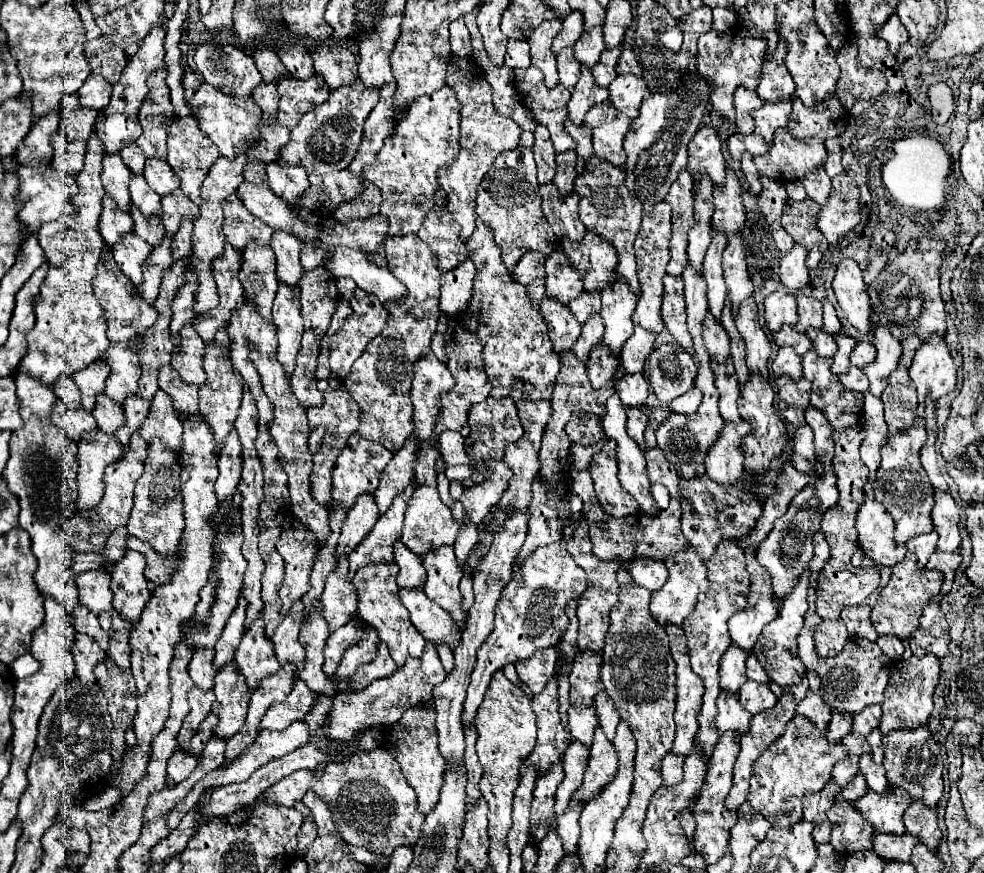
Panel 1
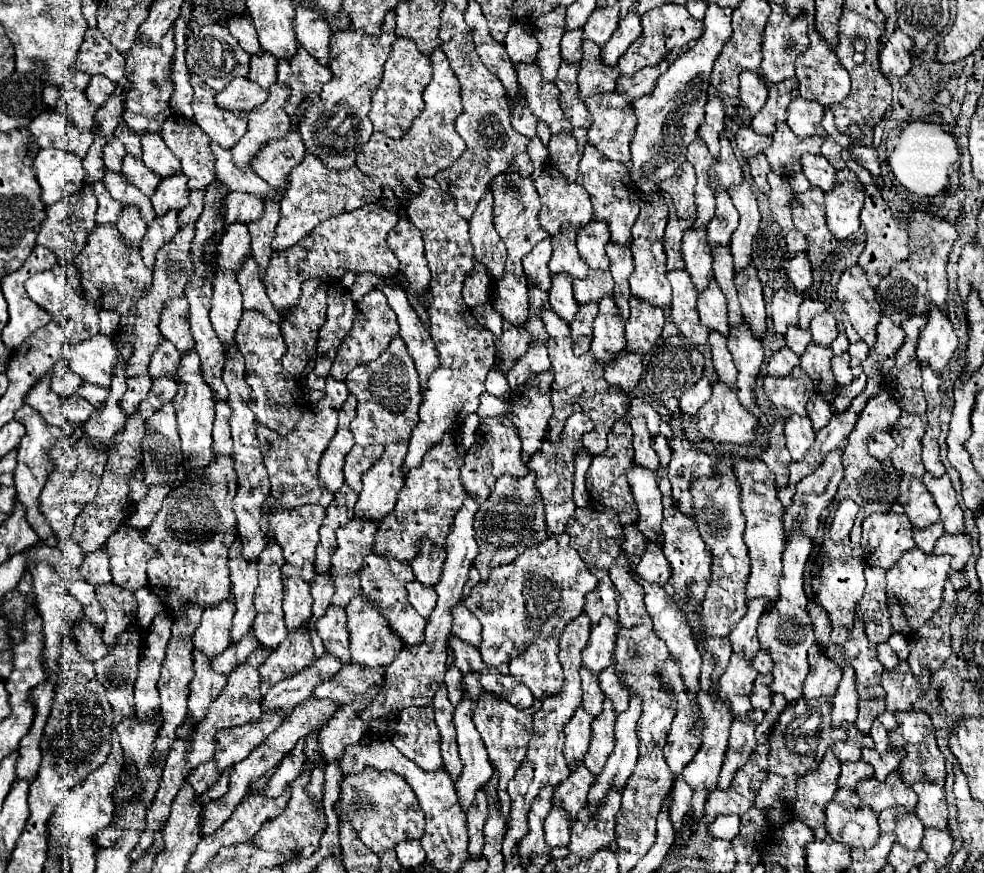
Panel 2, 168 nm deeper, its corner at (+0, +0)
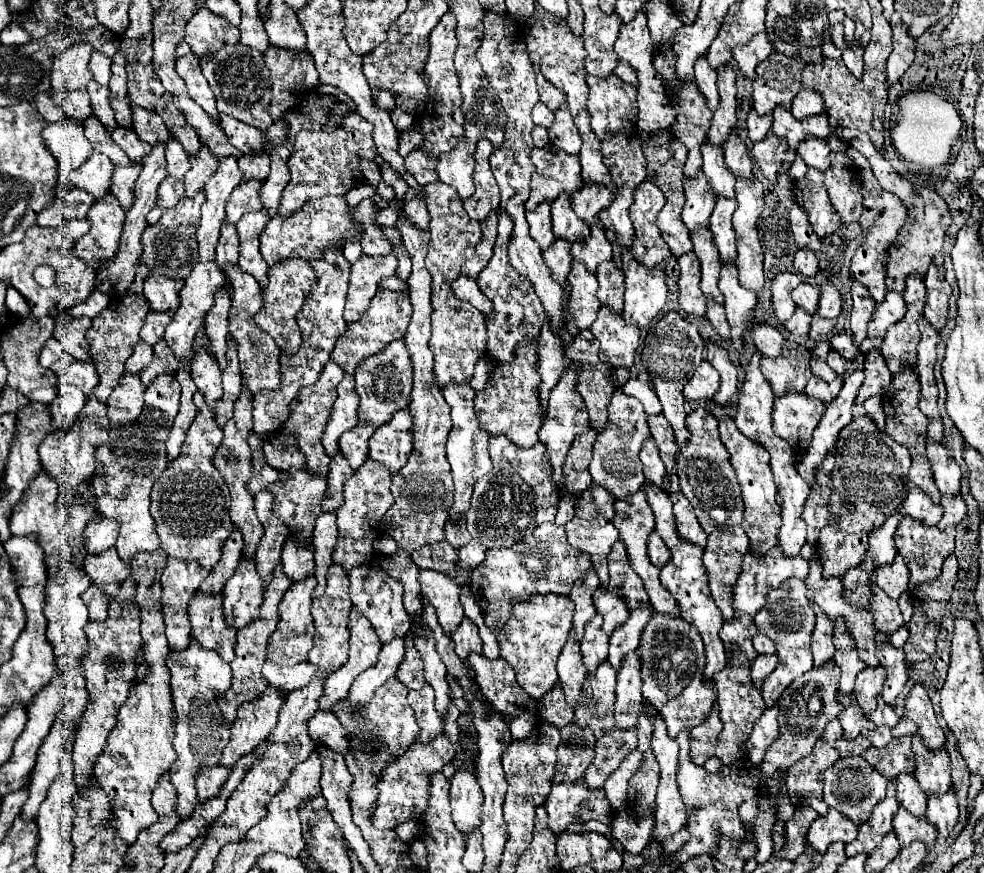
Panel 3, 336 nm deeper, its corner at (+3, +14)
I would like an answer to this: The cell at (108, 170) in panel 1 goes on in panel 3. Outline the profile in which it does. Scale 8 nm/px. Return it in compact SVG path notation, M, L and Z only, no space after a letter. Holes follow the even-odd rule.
M91 80L91 84L87 86L87 92L91 96L91 108L93 114L99 118L99 122L103 124L103 128L107 130L107 134L113 134L117 128L117 122L113 118L111 112L111 104L109 104L109 88L95 84L95 80Z

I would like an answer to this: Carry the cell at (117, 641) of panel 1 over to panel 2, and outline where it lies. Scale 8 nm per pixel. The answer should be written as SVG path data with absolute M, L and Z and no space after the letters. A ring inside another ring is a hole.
M98 586L96 598L106 612L106 624L102 628L102 636L108 648L114 646L118 634L122 634L128 624L136 618L136 598L128 590L118 590L118 586Z

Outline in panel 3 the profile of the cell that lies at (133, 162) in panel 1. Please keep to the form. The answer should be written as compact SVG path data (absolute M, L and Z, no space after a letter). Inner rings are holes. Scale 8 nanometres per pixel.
M127 98L123 100L111 100L111 108L115 112L115 120L119 126L123 128L131 128L133 120L131 120L131 104Z

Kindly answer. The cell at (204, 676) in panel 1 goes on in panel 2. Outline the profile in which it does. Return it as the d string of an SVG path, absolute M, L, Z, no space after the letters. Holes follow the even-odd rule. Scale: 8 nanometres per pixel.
M234 594L218 606L208 606L202 614L200 628L194 634L194 646L208 658L214 658L230 646L230 622L234 618Z

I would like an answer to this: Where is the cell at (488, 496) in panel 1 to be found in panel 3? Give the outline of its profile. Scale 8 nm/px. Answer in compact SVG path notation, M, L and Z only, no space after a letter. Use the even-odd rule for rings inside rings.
M535 340L523 344L523 348L515 352L517 358L511 364L495 364L487 386L475 396L479 426L491 436L505 434L519 448L531 448L539 442L537 432L543 422L539 416L539 400L535 400L535 384L539 384L539 374L535 372L535 344Z

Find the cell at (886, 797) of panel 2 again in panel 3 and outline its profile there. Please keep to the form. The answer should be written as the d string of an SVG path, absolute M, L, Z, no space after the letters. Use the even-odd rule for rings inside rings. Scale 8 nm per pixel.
M911 736L893 740L893 744L887 748L869 748L863 754L863 758L887 780L893 780L895 776L899 776L903 772L907 772L907 774L915 772L915 760L913 760L913 752L911 752Z

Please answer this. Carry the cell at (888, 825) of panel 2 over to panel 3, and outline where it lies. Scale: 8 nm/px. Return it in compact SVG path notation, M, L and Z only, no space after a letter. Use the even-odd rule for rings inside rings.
M897 776L895 778L895 788L897 788L897 800L899 804L911 812L915 818L923 818L925 816L925 808L927 808L927 796L923 796L923 790L919 788L915 776Z

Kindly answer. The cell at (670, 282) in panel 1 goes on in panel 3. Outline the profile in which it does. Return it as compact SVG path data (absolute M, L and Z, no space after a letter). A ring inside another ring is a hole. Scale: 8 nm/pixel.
M683 254L677 258L679 264L679 308L693 316L705 316L707 302L699 292L699 264L695 264L695 254Z

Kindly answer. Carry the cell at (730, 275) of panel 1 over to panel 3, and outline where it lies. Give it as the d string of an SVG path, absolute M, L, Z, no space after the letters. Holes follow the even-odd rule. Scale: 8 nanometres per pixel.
M731 136L731 140L727 140L727 144L723 144L723 152L725 152L725 164L727 164L729 172L735 178L743 178L743 180L751 182L753 180L751 158L749 158L745 144L739 140L739 136Z

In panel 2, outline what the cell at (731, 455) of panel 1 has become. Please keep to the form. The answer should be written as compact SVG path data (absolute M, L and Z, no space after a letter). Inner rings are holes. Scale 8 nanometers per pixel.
M724 382L712 384L712 398L698 410L698 428L710 440L728 440L746 446L754 440L758 418L740 406L736 390L728 390Z

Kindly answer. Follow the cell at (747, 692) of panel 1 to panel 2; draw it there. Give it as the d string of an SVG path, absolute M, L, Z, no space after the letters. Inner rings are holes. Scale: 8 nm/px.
M756 680L754 688L752 688L752 694L750 694L750 700L752 700L754 708L768 710L772 706L772 692L762 680Z

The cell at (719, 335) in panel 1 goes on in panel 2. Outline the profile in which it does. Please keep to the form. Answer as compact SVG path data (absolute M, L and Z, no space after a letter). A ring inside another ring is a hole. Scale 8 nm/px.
M714 278L710 280L710 286L706 286L702 294L698 294L698 314L704 326L718 330L722 336L728 336L730 326L726 314L726 298L722 298L722 290L718 290Z

